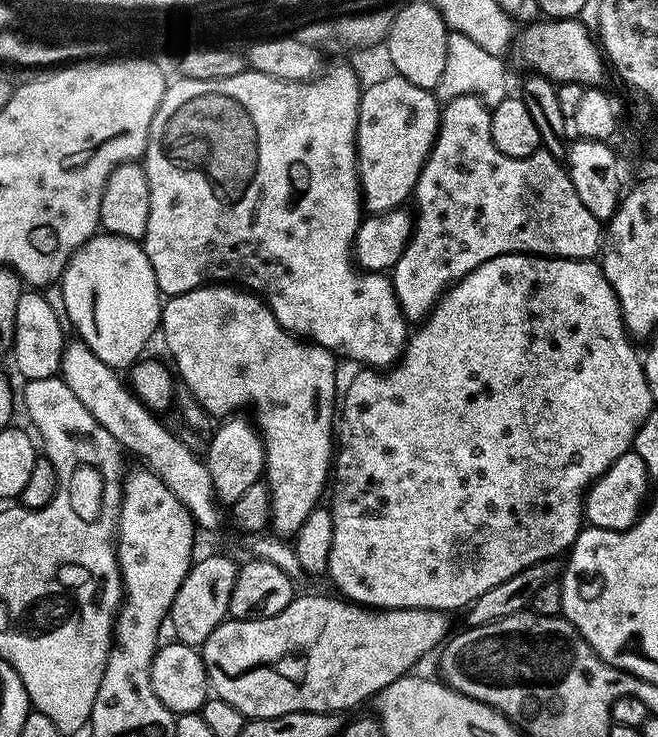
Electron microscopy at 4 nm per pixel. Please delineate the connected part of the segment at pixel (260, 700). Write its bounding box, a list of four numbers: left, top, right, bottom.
[202,595,449,720]

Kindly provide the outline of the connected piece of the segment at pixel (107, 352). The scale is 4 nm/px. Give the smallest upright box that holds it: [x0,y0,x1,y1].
[58,231,162,370]

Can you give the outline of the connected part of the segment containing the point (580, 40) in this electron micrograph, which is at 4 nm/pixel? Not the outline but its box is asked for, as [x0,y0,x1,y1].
[514,19,606,86]

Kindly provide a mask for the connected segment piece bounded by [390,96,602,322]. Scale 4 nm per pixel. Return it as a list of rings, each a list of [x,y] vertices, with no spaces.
[[[477,96],[454,98],[440,109],[440,129],[416,183],[412,237],[408,239],[408,245],[396,265],[390,269],[392,289],[405,321],[423,321],[436,301],[456,281],[482,266],[483,255],[464,256],[464,251],[483,240],[492,244],[496,236],[564,236],[560,240],[564,249],[558,252],[564,260],[592,260],[601,255],[602,221],[594,218],[594,214],[590,214],[590,210],[586,210],[585,204],[578,199],[567,167],[545,150],[526,158],[510,158],[502,154],[490,138],[491,117],[491,111]]]

